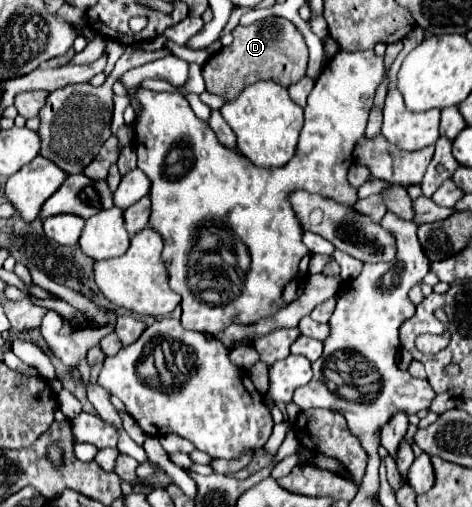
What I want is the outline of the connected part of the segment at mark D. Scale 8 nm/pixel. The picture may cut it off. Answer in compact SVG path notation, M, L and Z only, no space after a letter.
M269 16L249 26L237 26L233 30L233 44L211 54L203 64L203 80L207 92L223 96L225 102L231 102L239 96L239 92L257 80L273 80L283 88L297 84L305 76L307 62L309 50L297 26L287 18Z

